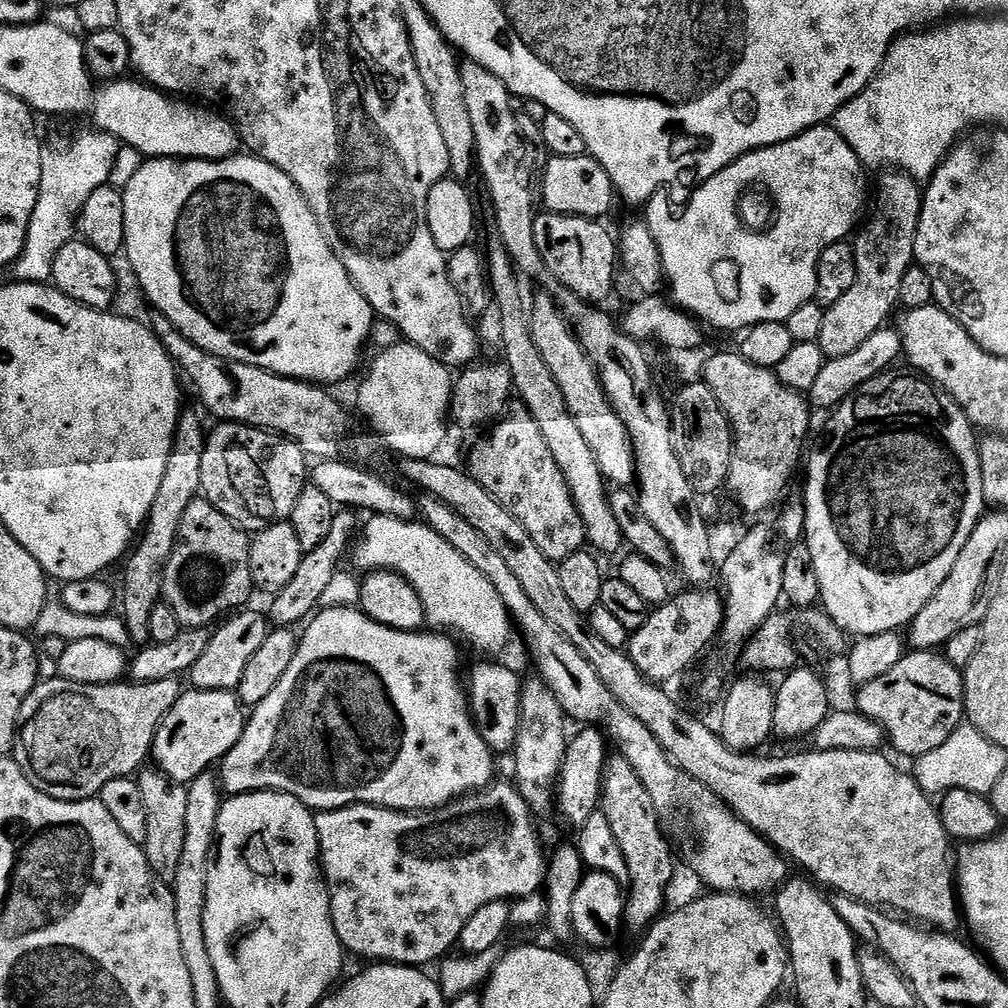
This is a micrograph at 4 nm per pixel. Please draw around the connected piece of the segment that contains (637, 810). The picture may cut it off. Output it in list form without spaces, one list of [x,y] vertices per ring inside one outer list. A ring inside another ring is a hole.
[[[619,754],[609,755],[608,763],[604,766],[602,810],[626,858],[628,883],[623,927],[640,934],[651,928],[665,911],[667,886],[678,864],[675,859],[672,860],[672,848],[667,840],[669,837],[662,827],[660,815],[654,810],[654,798],[650,798],[646,786],[642,786],[642,778],[634,774],[634,766],[630,766],[630,762],[626,762],[626,758]]]

